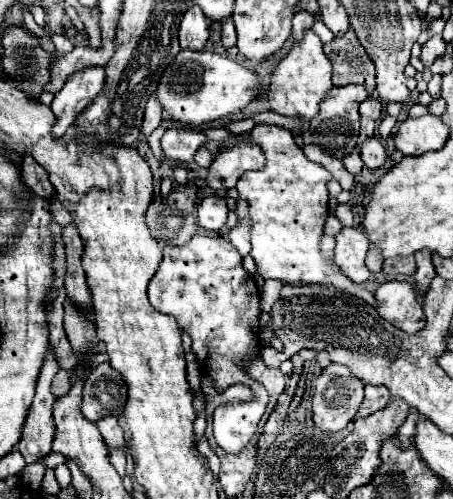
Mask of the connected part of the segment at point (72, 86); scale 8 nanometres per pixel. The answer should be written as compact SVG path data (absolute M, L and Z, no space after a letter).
M89 66L69 76L61 92L57 92L51 110L57 116L53 136L63 136L65 130L75 122L77 114L89 106L89 102L105 86L105 66Z

